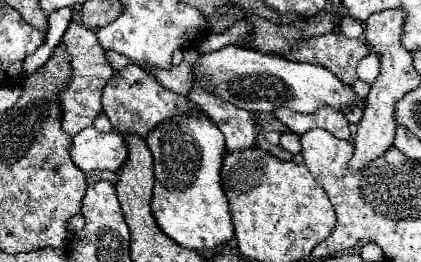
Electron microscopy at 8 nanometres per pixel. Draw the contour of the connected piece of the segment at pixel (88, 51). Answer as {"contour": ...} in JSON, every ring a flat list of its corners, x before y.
{"contour":[[70,23,70,27,66,29,62,41,66,43,70,55,72,55,72,71,74,77,68,85,68,91,64,91,64,95,60,97,60,105,62,105,62,129,68,135,76,135,80,133,84,127,90,127,96,119,96,115,102,111,102,89,108,83,108,79,112,77,112,73,116,73,110,63,106,61,106,51,100,47,96,33,84,25,78,23]]}

